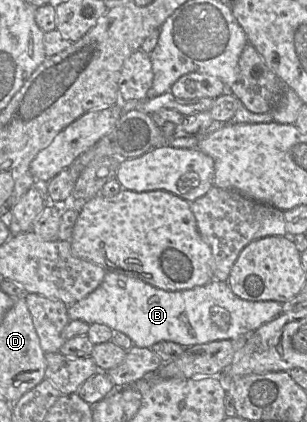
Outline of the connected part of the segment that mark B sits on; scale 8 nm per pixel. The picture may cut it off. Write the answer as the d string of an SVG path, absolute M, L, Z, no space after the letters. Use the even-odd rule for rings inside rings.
M106 272L102 283L82 300L69 305L70 321L82 320L89 325L99 323L128 335L135 346L150 348L161 341L178 343L185 348L218 340L235 340L246 337L283 312L277 301L249 301L236 296L227 282L211 280L205 285L181 291L165 291L140 279Z

